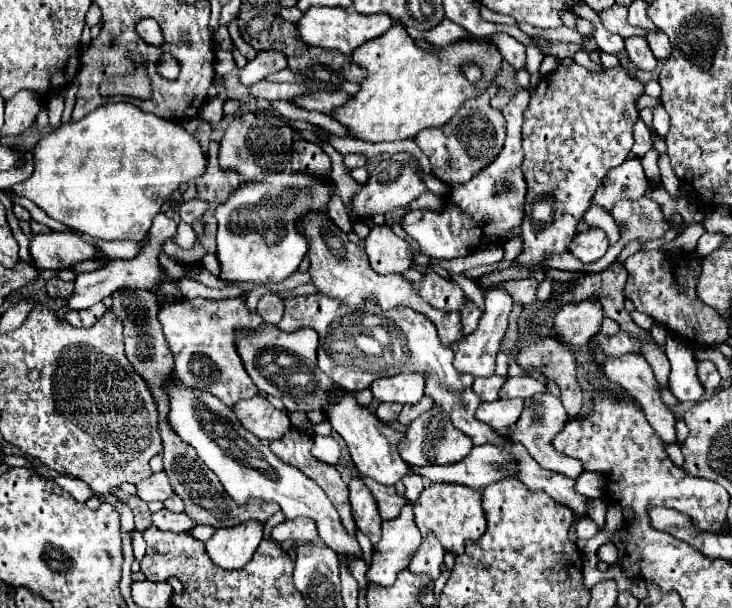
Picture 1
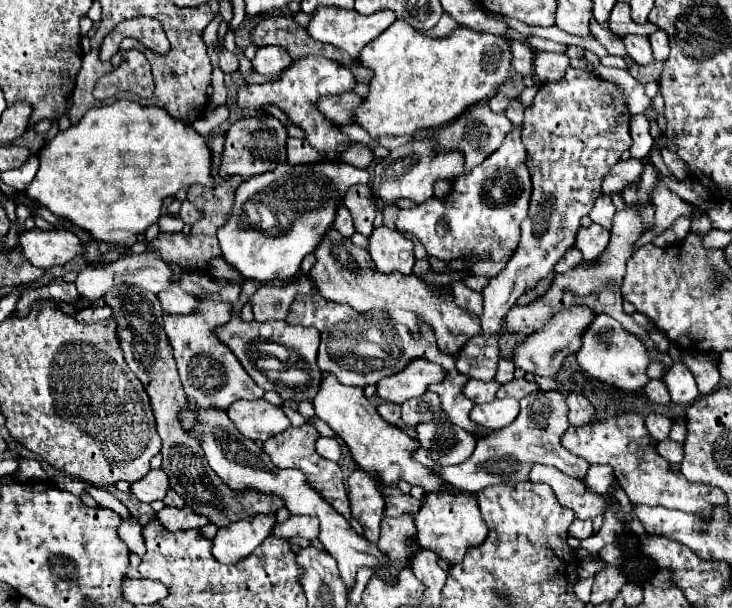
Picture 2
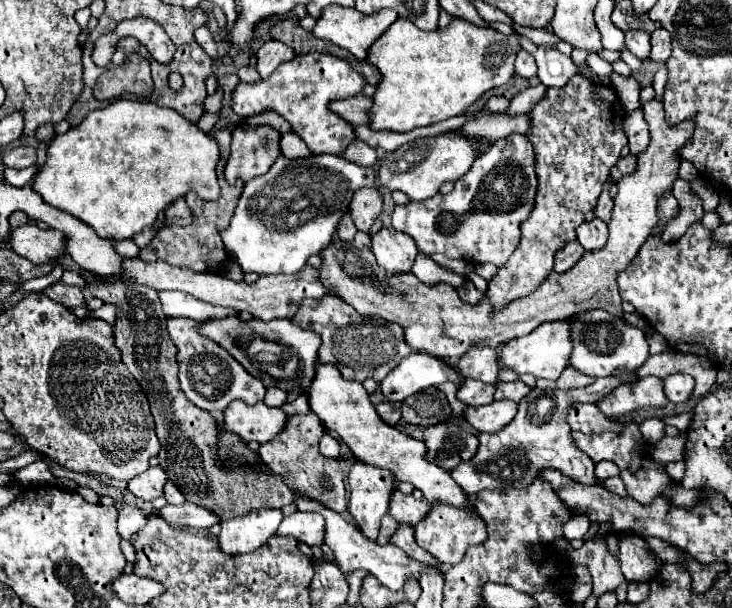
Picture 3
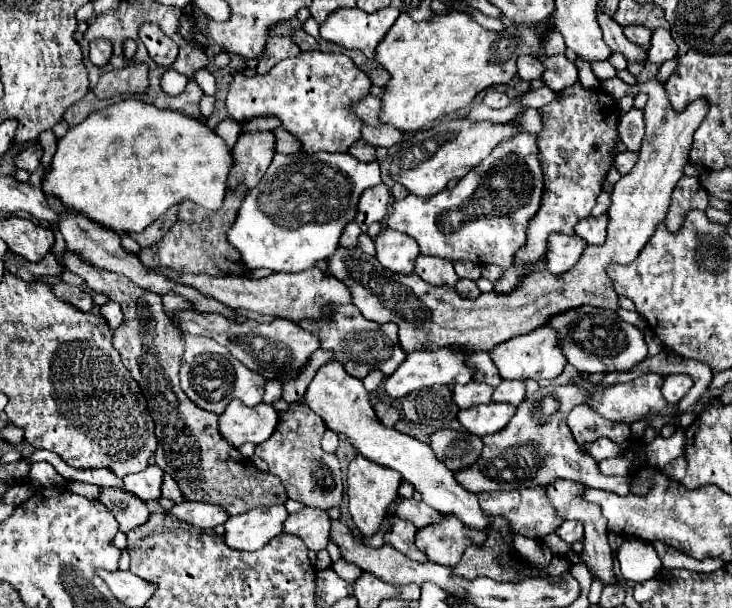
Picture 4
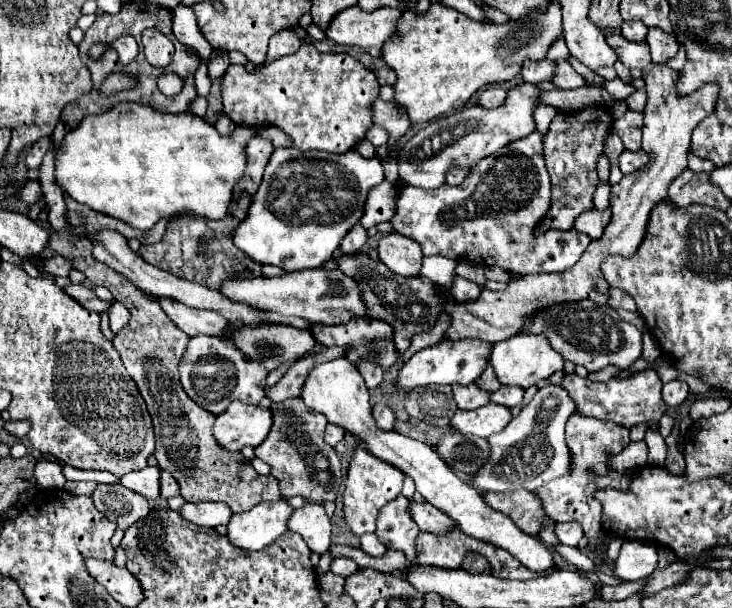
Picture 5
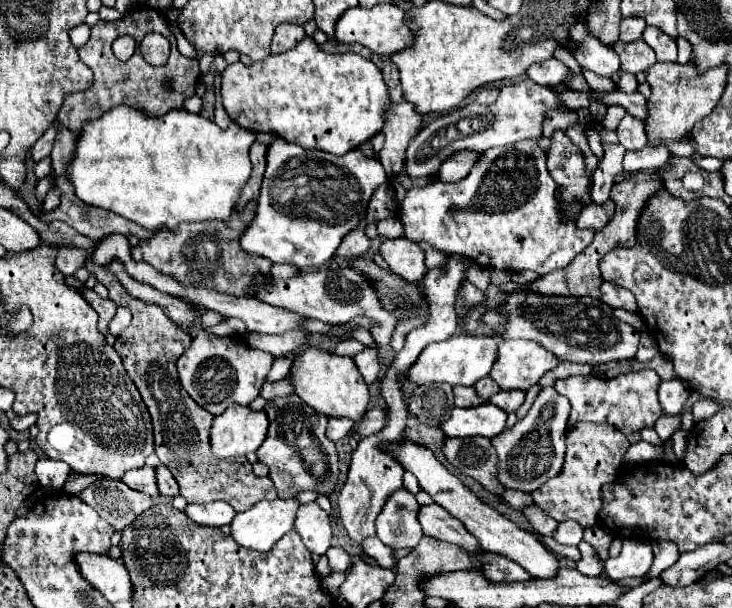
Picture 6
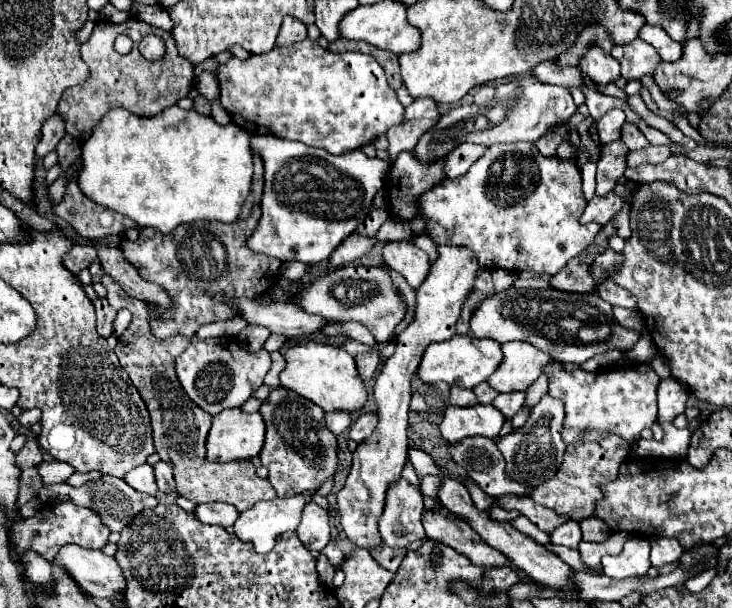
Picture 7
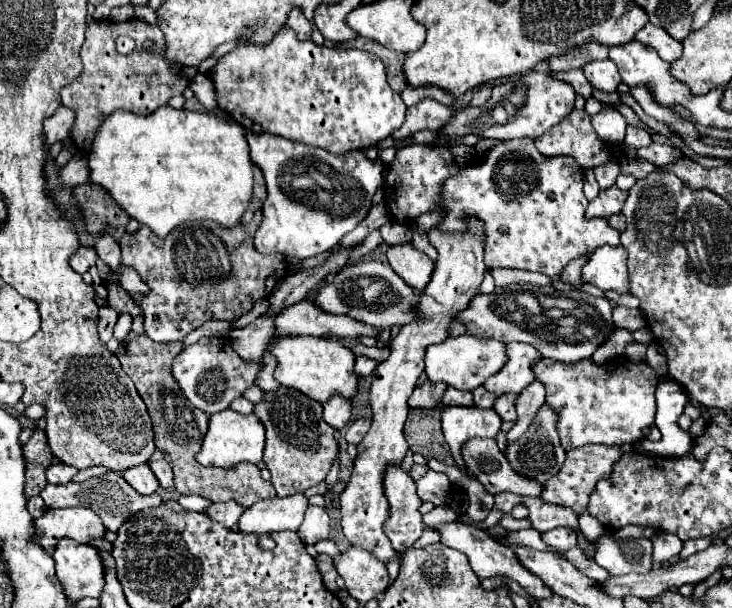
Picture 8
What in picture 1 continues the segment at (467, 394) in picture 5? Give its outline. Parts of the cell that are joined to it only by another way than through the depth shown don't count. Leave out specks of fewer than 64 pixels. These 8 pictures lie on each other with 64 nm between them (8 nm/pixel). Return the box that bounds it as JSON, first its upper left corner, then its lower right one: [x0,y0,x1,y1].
[474,374,506,402]

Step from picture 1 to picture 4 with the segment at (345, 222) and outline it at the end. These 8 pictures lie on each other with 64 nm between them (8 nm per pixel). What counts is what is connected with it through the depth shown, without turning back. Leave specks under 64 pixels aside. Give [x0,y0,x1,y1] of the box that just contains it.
[340,222,360,248]

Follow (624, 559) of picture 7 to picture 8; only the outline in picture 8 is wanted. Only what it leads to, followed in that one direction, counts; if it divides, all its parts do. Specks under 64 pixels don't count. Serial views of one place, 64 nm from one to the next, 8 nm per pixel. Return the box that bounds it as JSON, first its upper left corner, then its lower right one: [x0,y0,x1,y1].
[596,532,652,576]

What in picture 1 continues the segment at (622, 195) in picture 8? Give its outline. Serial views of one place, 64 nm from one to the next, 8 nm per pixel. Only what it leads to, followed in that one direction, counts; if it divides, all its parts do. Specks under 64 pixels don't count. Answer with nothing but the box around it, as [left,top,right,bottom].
[568,228,608,262]

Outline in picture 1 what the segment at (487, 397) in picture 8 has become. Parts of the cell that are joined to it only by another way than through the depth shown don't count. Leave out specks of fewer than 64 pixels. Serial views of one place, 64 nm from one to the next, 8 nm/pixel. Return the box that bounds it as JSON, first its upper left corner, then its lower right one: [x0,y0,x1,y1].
[454,64,642,378]

